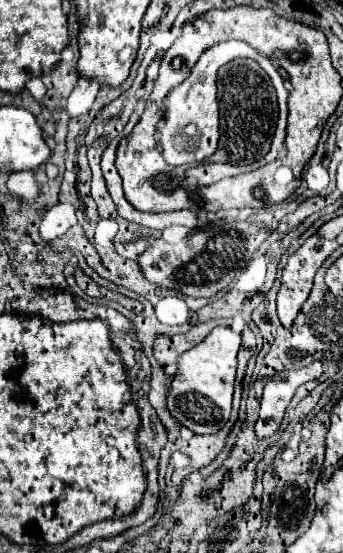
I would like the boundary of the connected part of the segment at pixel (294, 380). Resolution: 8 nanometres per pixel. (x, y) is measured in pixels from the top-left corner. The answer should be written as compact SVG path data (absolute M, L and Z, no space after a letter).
M314 361L310 367L298 369L298 371L284 371L274 376L272 381L266 383L262 405L260 405L260 417L254 425L256 437L260 441L272 437L282 423L284 411L294 395L294 391L309 381L318 379L324 372L324 363Z

